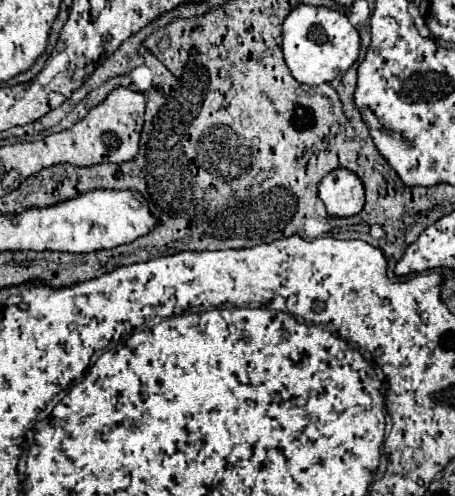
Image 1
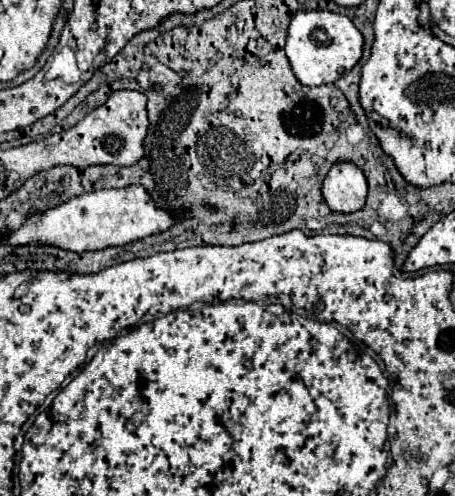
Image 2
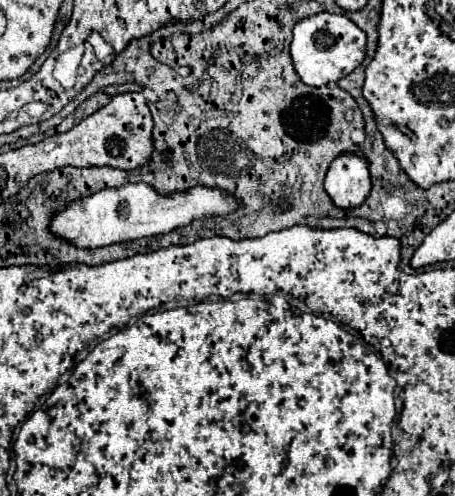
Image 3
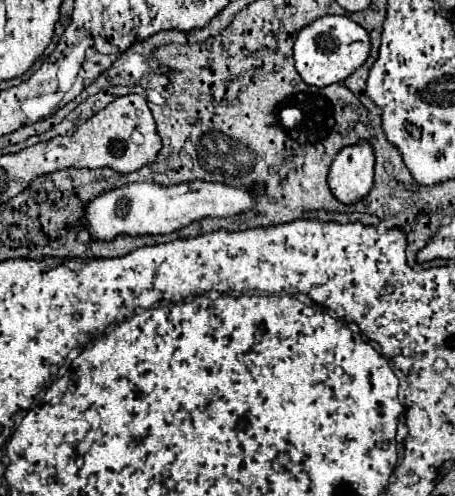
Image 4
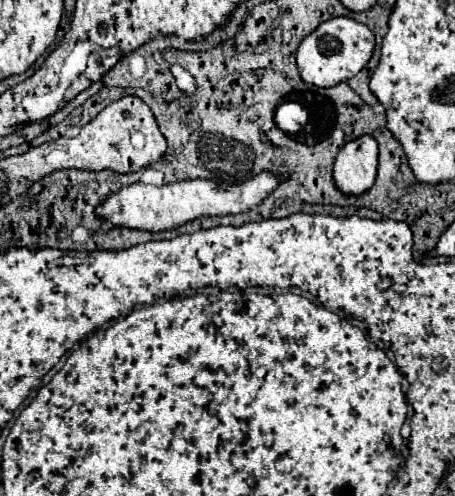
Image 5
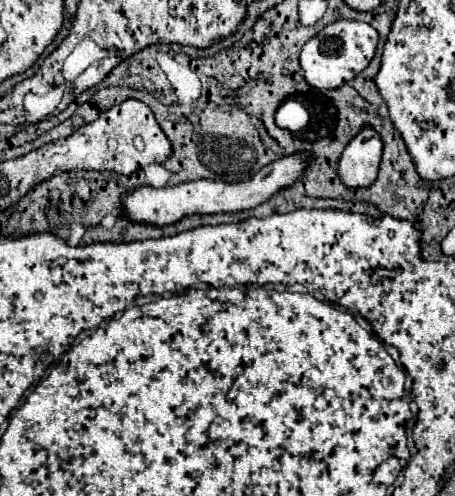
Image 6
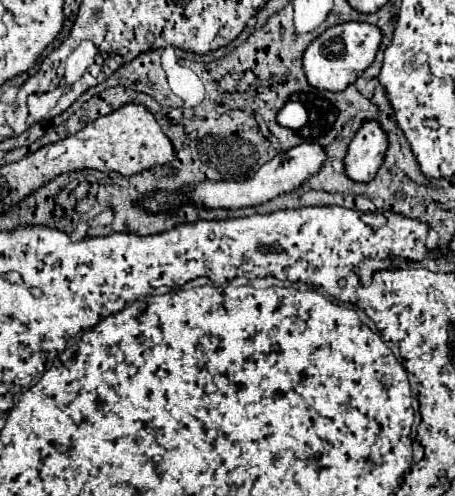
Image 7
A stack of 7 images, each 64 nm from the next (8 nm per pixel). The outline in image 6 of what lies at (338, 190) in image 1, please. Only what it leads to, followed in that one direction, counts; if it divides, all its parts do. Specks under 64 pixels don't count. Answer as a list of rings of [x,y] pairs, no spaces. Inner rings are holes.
[[[364,128],[344,148],[338,162],[338,178],[346,188],[368,188],[378,176],[382,156],[380,136],[372,128]]]

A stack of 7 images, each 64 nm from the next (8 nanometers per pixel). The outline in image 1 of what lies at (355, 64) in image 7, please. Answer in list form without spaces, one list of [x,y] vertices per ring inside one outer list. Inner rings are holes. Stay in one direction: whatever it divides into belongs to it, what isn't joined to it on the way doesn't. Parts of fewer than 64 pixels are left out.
[[[298,4],[288,12],[284,20],[282,50],[284,62],[292,76],[300,84],[316,86],[340,78],[356,62],[360,52],[360,36],[342,12],[330,10],[326,6]]]

